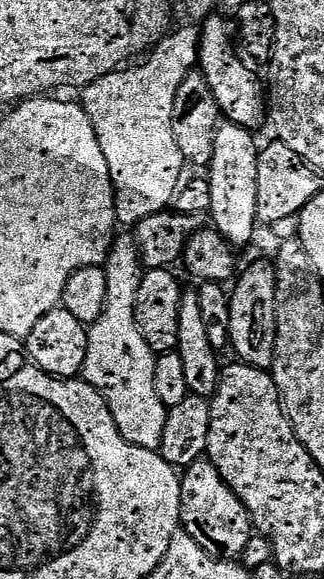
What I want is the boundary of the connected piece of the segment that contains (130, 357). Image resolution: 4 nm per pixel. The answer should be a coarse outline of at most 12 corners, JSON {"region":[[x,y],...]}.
{"region":[[115,237],[81,377],[132,444],[161,451],[168,407],[136,324],[144,273]]}

